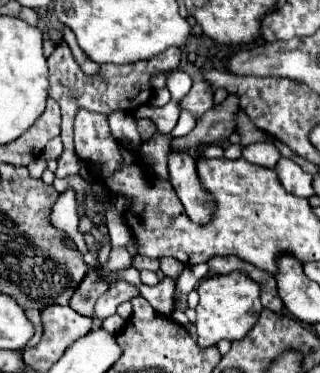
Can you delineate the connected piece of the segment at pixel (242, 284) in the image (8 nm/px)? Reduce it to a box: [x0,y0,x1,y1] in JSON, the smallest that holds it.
[196,272,262,348]

